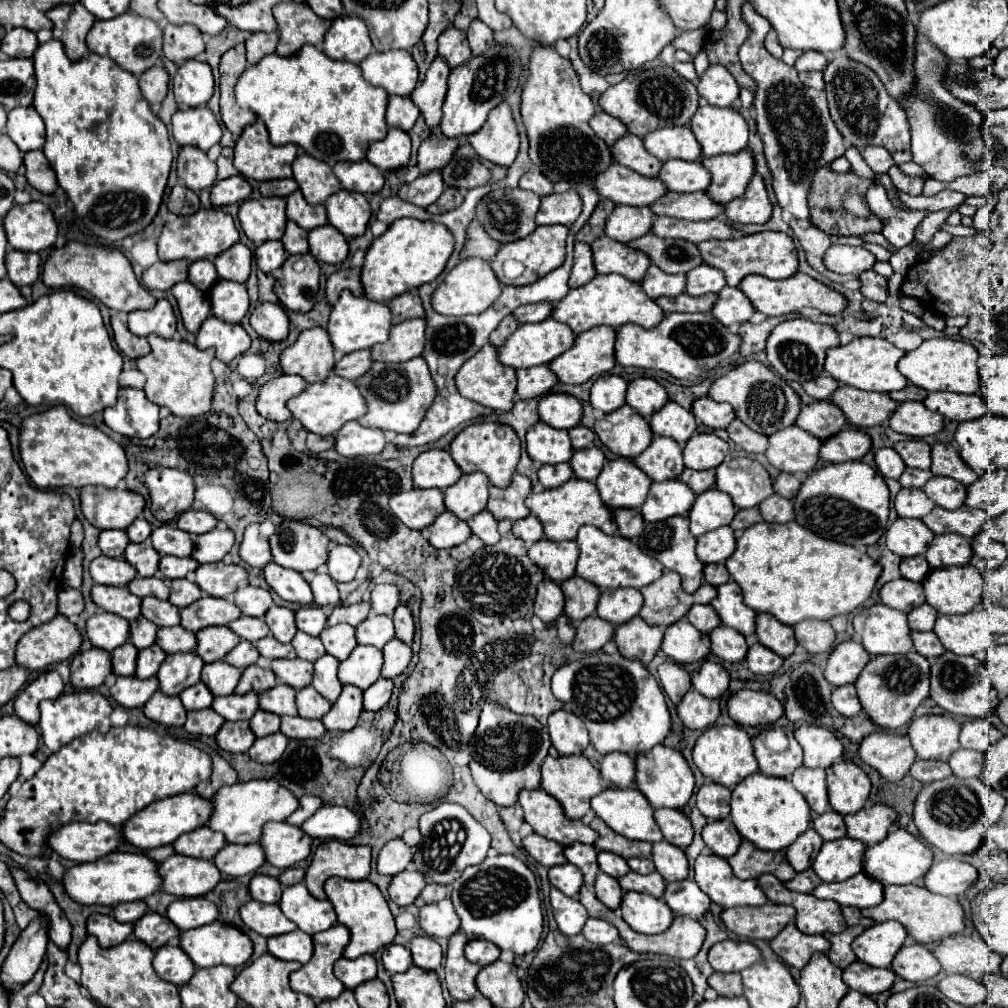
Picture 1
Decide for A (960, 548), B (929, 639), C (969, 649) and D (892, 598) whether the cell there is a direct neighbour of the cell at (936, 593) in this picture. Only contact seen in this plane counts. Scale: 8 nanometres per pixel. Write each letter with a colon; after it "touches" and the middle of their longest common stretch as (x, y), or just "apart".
A: touches (953, 566)
B: apart
C: touches (955, 613)
D: touches (923, 592)

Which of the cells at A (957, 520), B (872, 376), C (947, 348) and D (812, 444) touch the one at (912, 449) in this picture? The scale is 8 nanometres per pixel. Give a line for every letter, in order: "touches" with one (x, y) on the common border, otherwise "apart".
A: apart
B: apart
C: apart
D: apart

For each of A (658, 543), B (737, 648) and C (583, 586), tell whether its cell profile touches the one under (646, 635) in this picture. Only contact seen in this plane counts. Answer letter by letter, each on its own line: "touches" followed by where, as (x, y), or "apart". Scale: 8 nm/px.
A: apart
B: apart
C: apart

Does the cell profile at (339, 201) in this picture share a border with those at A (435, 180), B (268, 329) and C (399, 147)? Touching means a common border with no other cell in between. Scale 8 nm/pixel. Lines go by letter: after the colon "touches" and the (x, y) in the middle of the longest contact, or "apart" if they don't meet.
A: apart
B: apart
C: apart

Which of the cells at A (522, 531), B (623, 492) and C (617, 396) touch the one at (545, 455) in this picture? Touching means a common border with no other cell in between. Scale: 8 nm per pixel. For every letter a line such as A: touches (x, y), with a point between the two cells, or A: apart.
A: apart
B: apart
C: apart

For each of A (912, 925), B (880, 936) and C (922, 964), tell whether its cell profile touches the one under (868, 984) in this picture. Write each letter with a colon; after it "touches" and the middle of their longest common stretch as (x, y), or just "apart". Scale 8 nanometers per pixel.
A: apart
B: touches (873, 965)
C: touches (894, 972)

